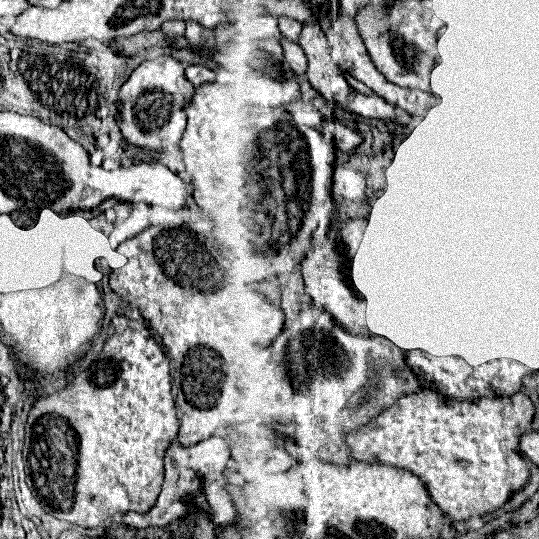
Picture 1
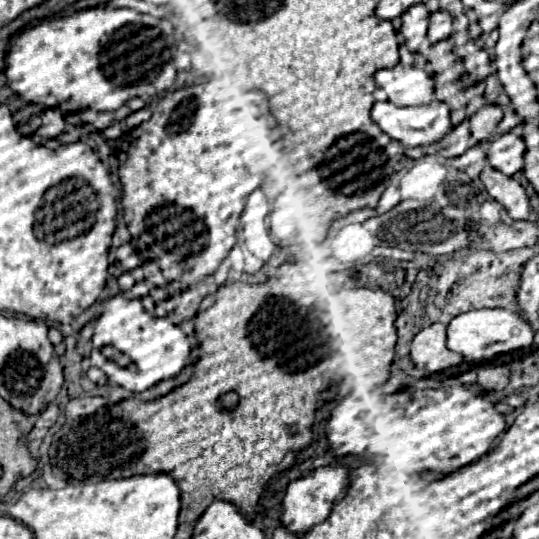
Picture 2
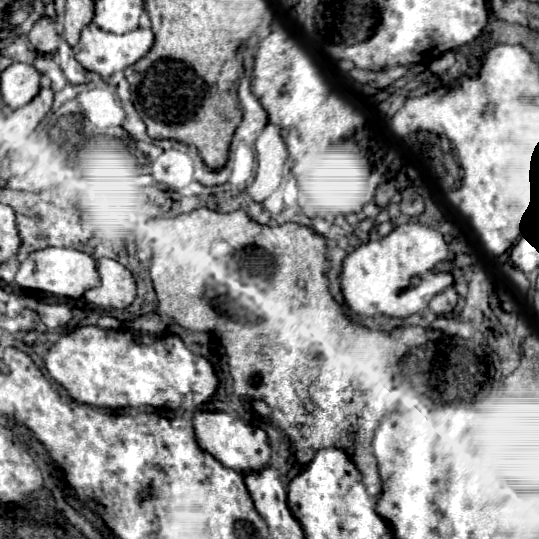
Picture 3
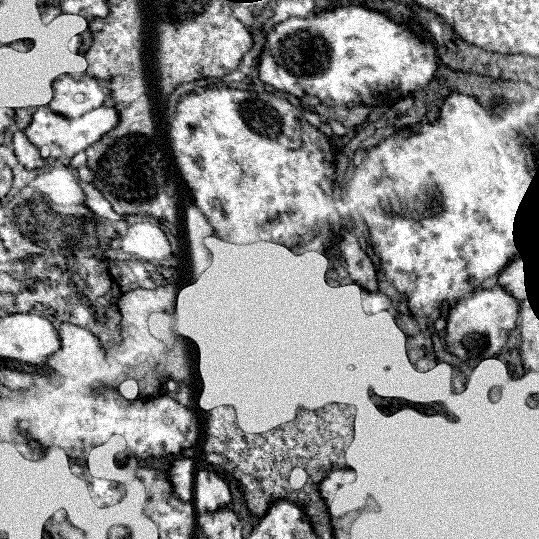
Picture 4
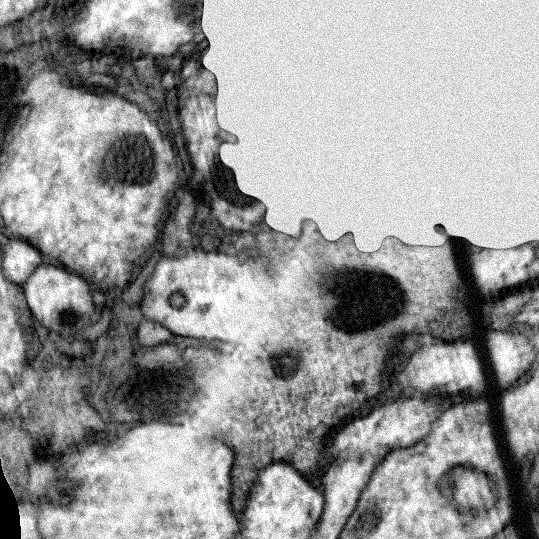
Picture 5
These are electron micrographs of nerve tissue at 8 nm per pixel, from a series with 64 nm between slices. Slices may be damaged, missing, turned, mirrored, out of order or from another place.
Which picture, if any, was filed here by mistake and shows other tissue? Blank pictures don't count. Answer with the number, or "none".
1

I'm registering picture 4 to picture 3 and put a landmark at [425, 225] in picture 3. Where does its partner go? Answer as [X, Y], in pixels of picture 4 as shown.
[374, 288]

